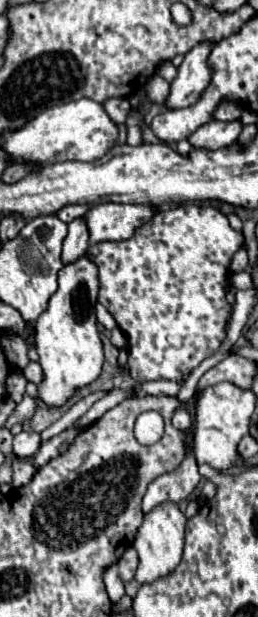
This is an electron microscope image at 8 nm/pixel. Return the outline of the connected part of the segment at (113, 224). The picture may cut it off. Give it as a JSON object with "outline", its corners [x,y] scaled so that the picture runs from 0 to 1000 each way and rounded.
{"outline":[[[403,327],[357,334],[333,347],[349,392],[465,392],[496,389],[527,370],[589,353],[597,340],[558,331],[442,331]]]}

